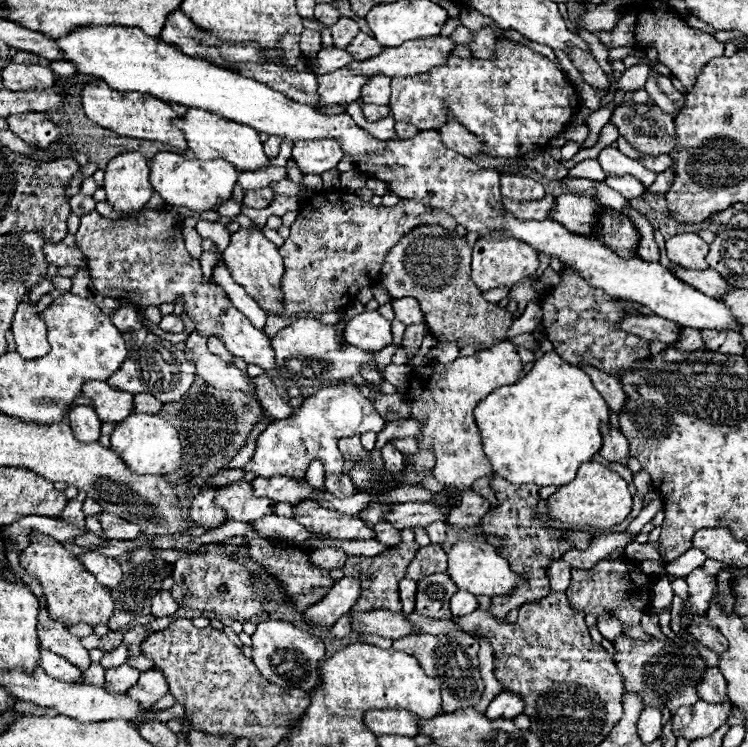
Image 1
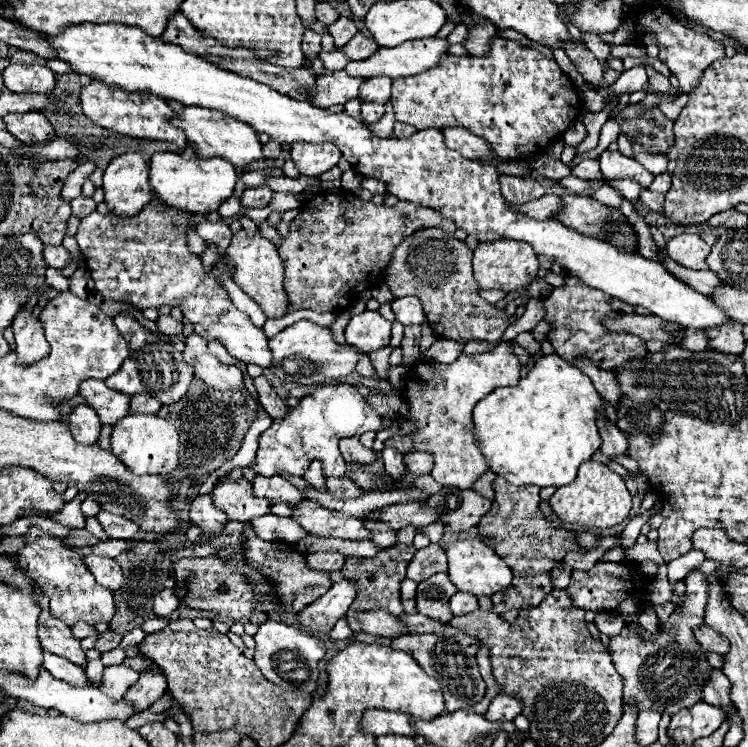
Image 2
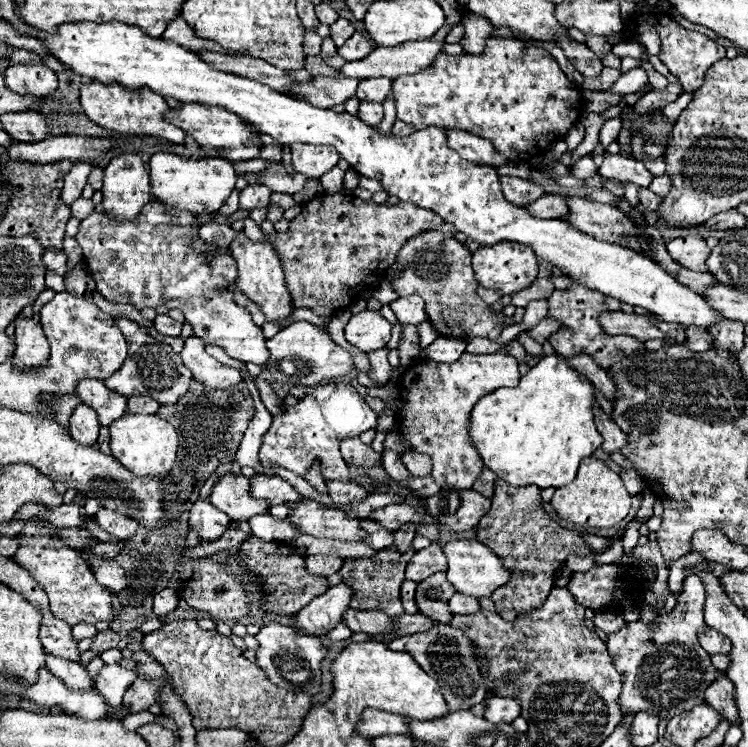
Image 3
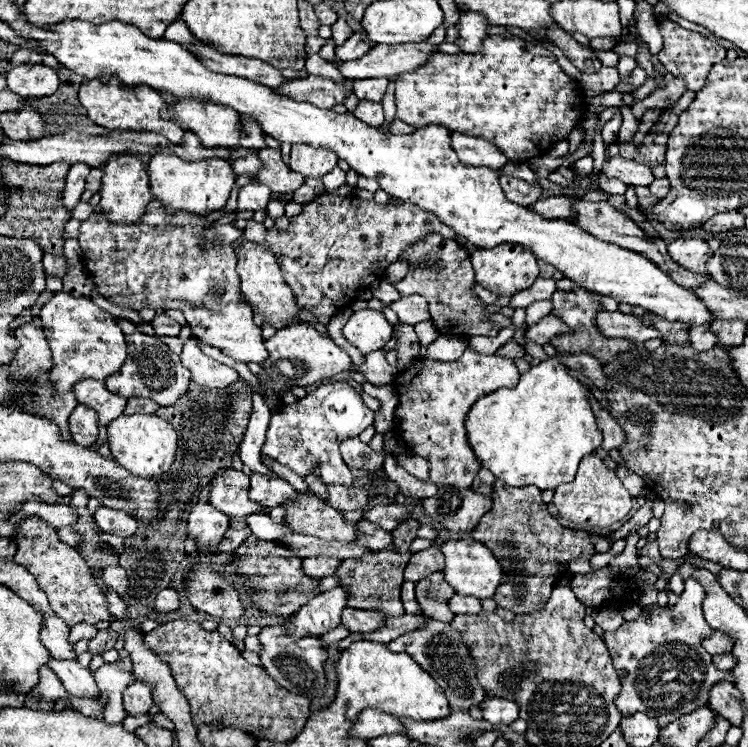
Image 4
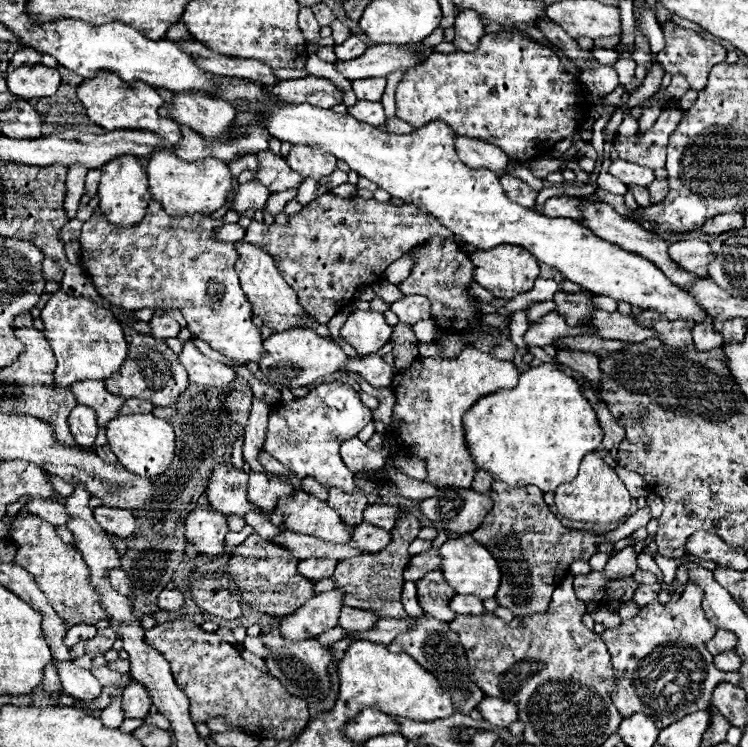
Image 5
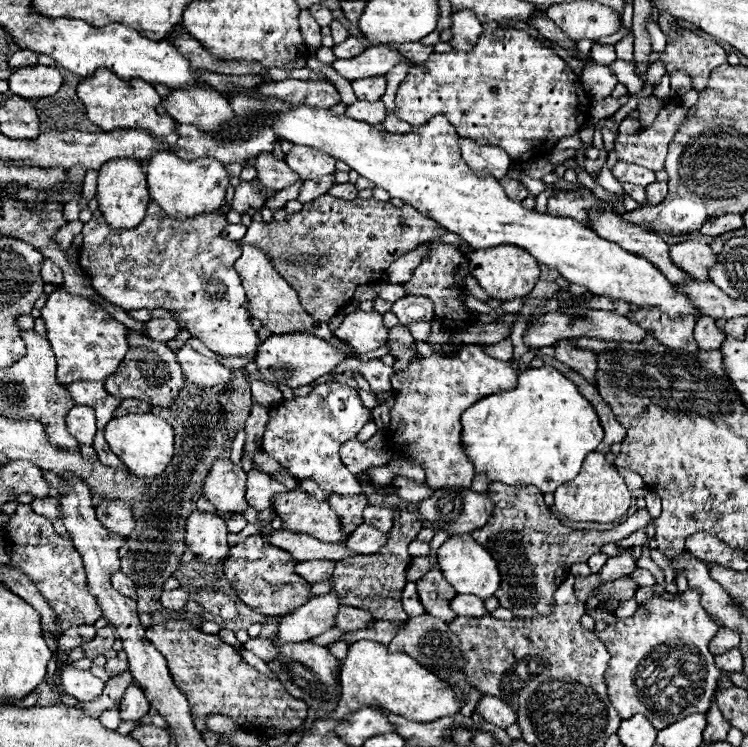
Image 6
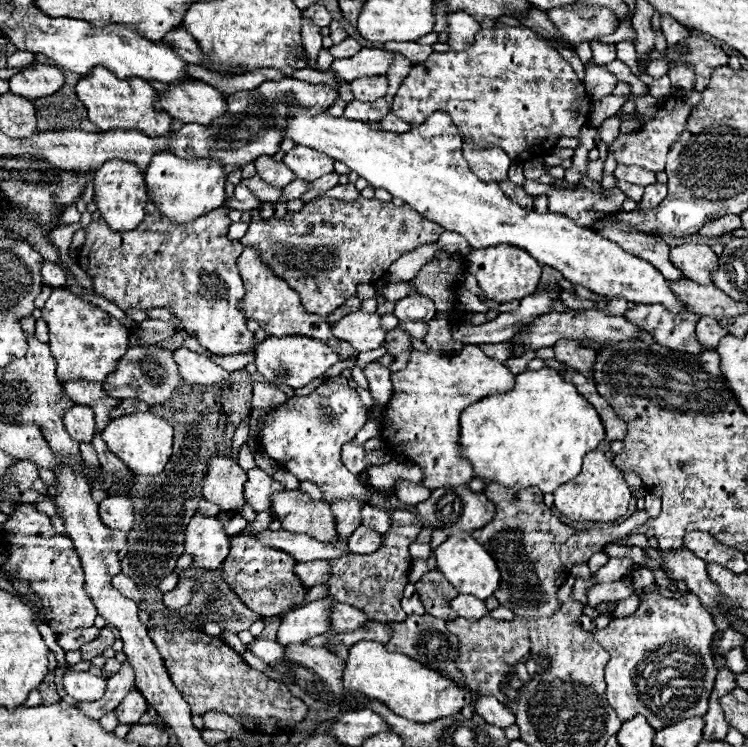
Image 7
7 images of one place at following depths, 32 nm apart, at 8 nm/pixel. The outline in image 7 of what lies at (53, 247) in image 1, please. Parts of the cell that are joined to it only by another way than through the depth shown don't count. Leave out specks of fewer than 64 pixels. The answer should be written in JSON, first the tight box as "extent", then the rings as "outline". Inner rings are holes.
{"extent":[42,262,66,288],"outline":[[[52,262],[42,264],[42,280],[44,280],[44,286],[50,286],[50,288],[64,288],[66,284],[64,270]]]}

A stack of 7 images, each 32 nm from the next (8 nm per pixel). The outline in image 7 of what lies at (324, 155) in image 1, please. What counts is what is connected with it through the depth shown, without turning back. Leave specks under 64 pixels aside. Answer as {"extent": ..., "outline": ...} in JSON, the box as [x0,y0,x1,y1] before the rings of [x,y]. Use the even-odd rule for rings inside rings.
{"extent":[282,146,334,182],"outline":[[[296,146],[290,152],[286,152],[282,162],[294,172],[294,176],[298,180],[306,180],[306,182],[314,182],[320,176],[334,172],[332,158],[328,158],[322,152],[316,152],[312,148],[304,148],[304,146]]]}

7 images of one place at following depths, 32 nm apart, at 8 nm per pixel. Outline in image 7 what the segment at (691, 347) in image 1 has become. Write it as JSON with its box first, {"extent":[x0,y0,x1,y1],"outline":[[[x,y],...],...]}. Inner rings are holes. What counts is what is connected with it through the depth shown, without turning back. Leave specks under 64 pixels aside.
{"extent":[696,316,728,350],"outline":[[[704,316],[696,324],[696,334],[698,334],[698,340],[702,342],[704,348],[714,350],[718,346],[720,338],[724,338],[728,332],[724,332],[724,326],[720,326],[718,320]]]}

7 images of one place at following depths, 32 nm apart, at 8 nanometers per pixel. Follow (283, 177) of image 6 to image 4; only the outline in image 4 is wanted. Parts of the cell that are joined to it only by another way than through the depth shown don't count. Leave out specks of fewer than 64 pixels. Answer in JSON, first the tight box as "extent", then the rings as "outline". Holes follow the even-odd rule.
{"extent":[256,148,304,194],"outline":[[[264,148],[258,152],[258,158],[262,160],[262,168],[256,174],[256,180],[264,186],[268,186],[272,192],[282,194],[282,192],[294,192],[304,184],[304,176],[300,176],[298,172],[292,172],[280,152],[272,150],[272,148]]]}

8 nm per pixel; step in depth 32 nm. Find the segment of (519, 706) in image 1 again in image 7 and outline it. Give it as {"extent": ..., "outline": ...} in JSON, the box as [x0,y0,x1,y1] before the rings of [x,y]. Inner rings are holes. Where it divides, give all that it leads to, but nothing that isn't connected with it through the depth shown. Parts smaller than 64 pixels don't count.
{"extent":[474,696,514,728],"outline":[[[480,696],[474,702],[474,714],[482,716],[488,724],[498,728],[508,728],[514,724],[512,712],[504,704],[500,704],[494,696]]]}

